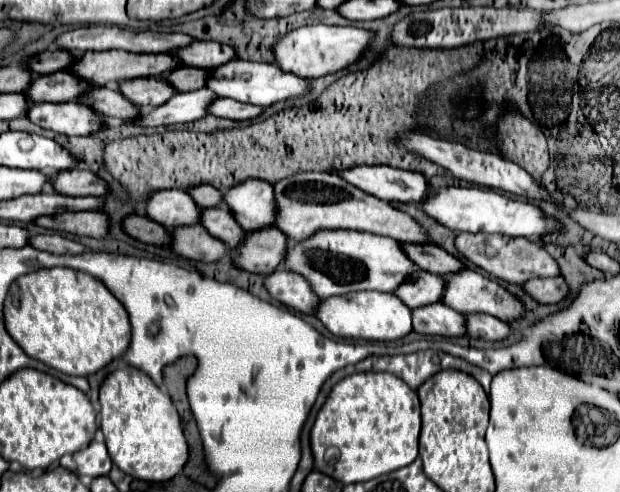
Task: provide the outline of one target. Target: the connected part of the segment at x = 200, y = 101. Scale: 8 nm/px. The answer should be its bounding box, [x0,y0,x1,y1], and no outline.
[130,89,216,127]

